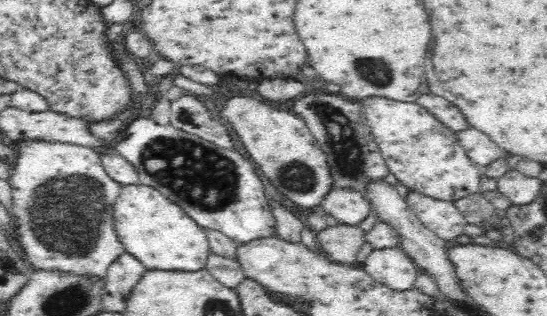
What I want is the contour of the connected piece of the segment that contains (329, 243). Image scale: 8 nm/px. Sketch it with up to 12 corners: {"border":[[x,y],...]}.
{"border":[[336,223],[316,232],[317,249],[350,266],[366,242],[359,226]]}

